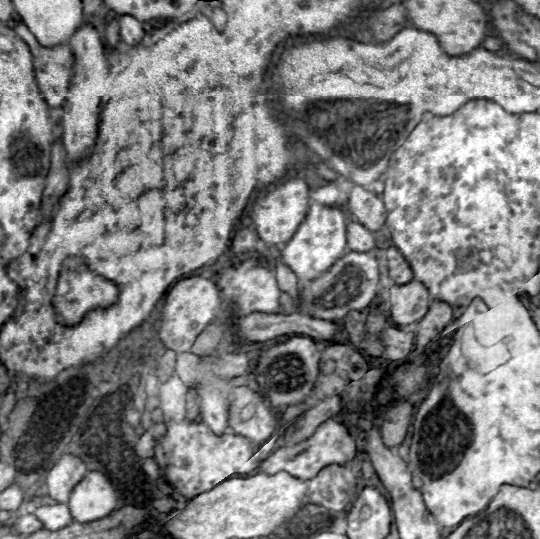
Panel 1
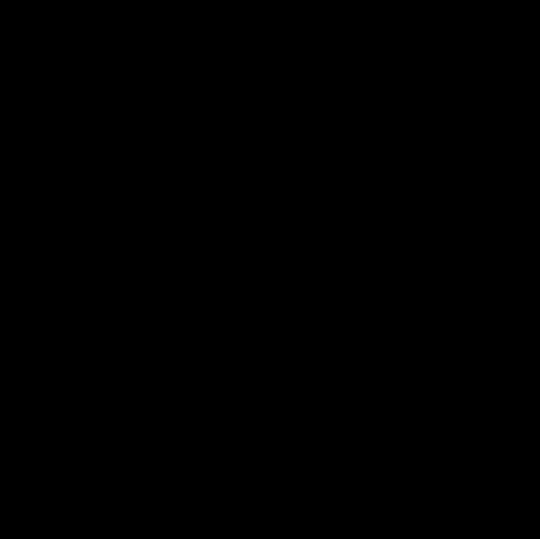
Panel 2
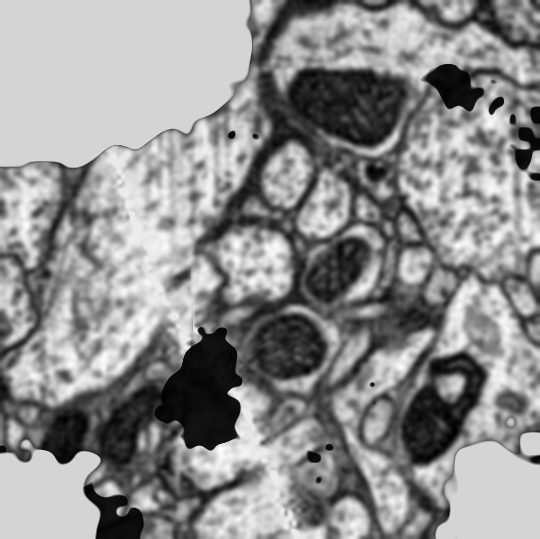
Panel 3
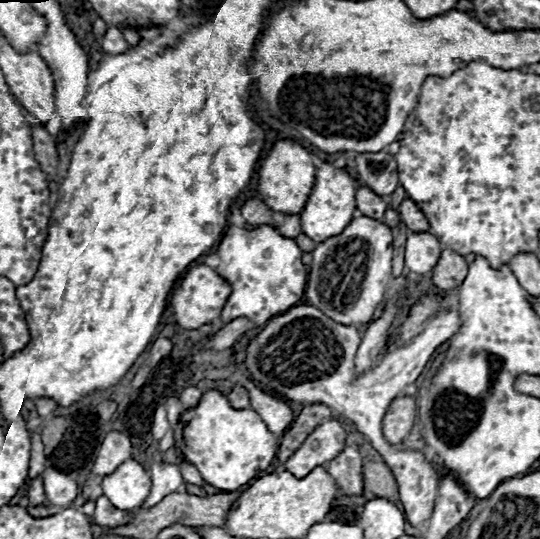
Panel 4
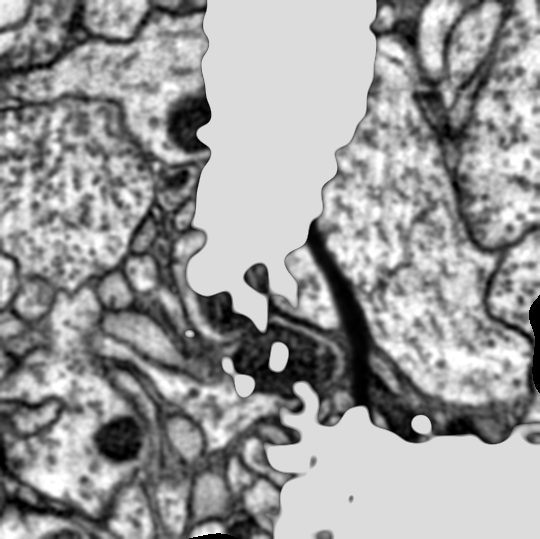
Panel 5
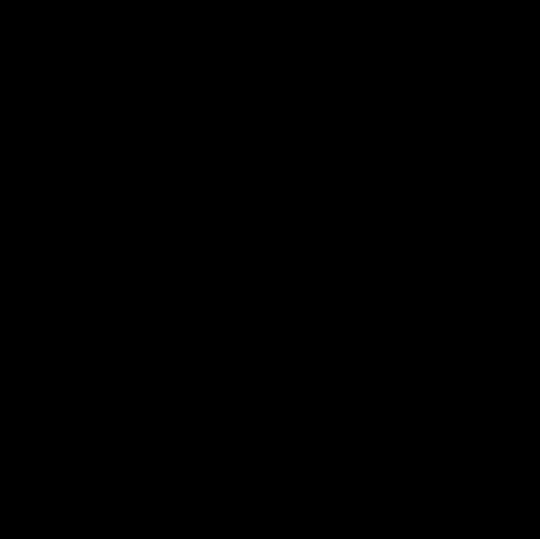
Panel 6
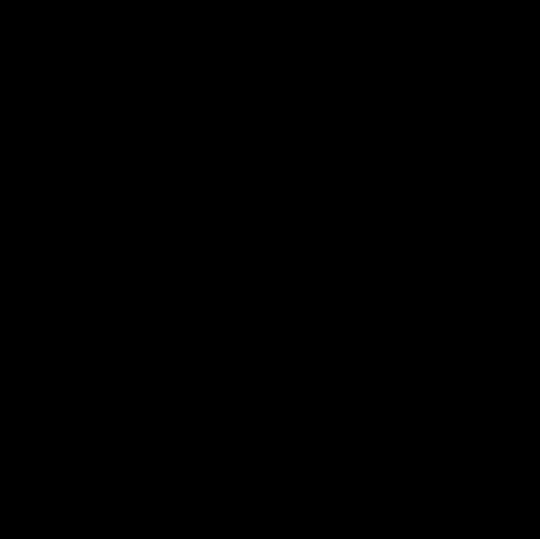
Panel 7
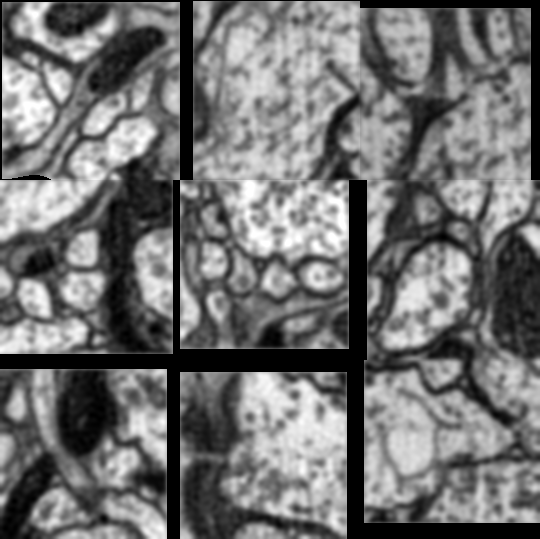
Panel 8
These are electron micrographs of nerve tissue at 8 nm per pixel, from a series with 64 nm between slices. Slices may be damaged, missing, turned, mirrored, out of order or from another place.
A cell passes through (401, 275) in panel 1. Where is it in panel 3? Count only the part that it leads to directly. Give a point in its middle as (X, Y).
(408, 230)

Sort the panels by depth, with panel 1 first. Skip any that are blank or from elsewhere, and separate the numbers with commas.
1, 3, 4, 5, 8

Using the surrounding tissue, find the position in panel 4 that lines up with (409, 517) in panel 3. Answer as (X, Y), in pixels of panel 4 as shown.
(442, 509)

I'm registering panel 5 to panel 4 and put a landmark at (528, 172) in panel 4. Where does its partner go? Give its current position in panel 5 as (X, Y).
(23, 205)

